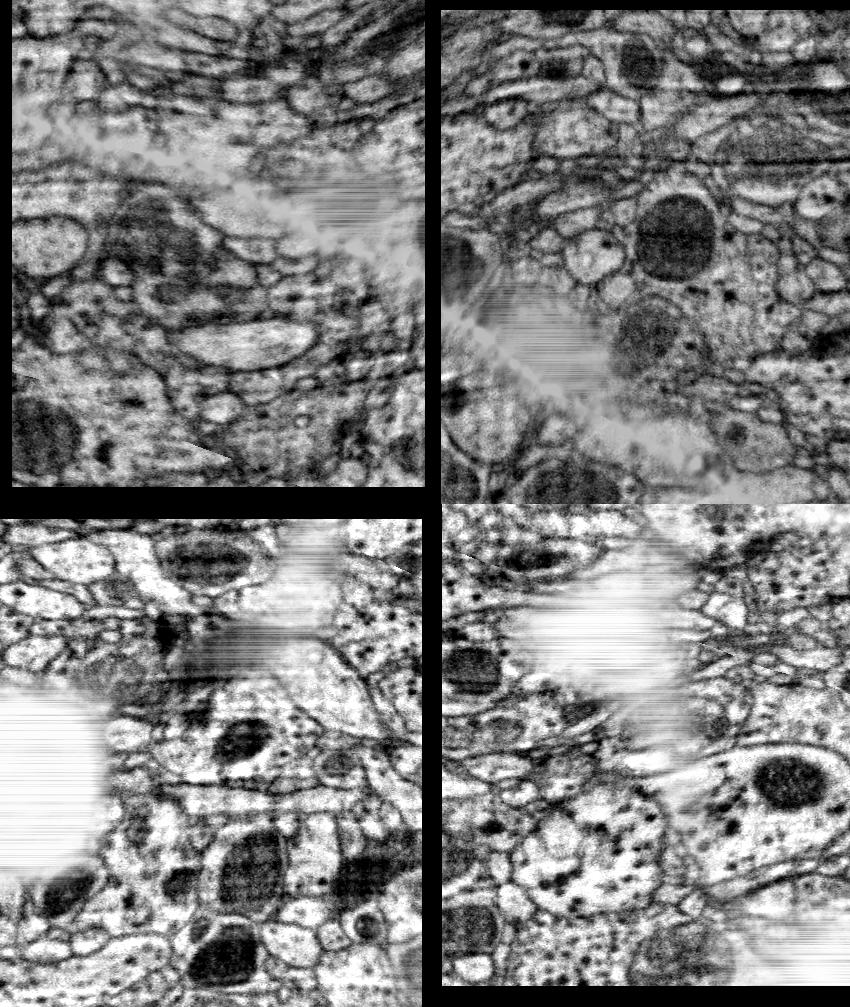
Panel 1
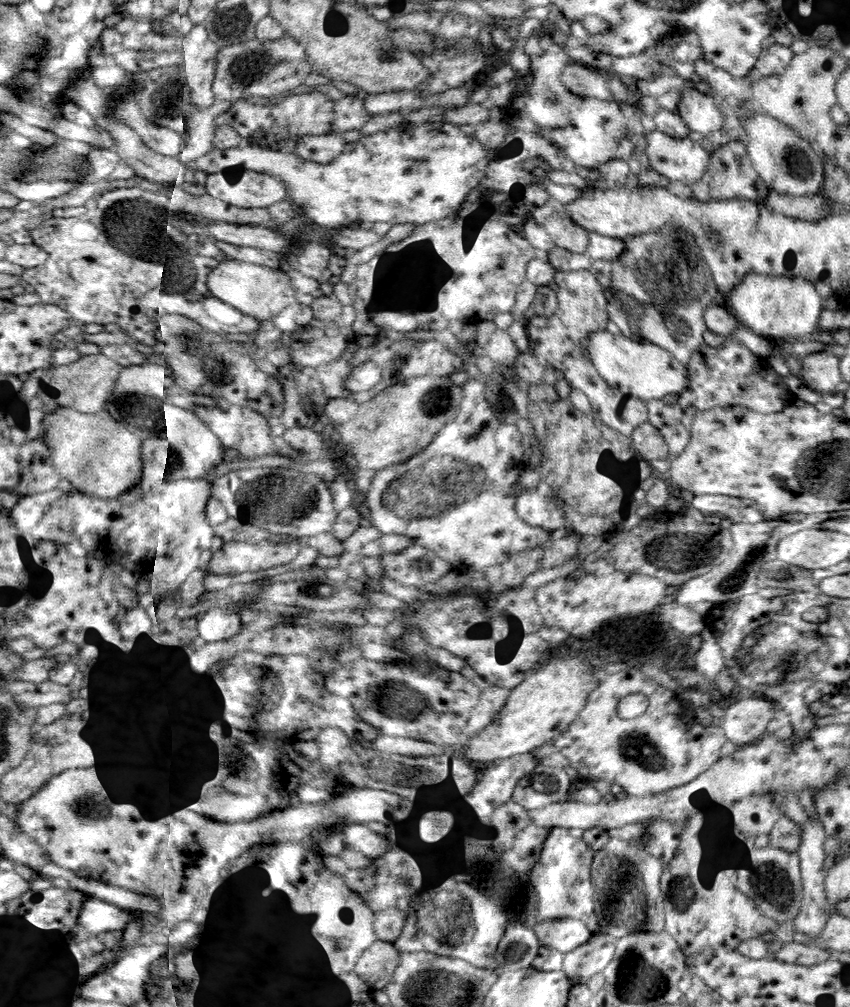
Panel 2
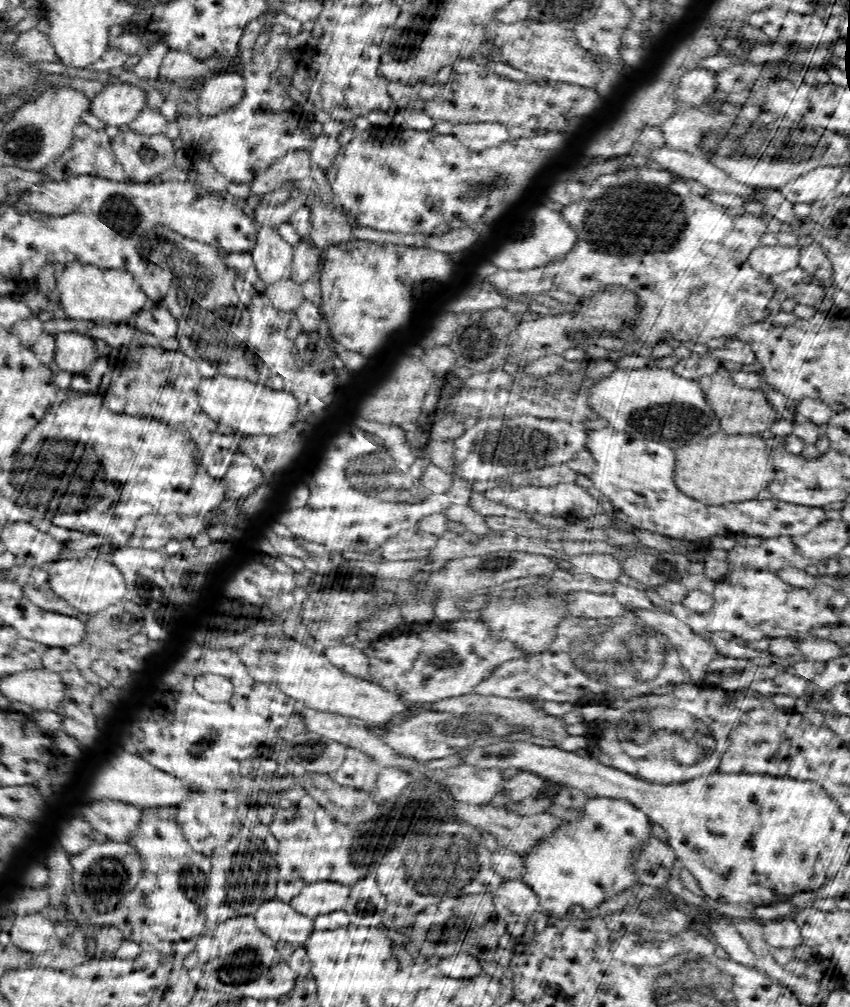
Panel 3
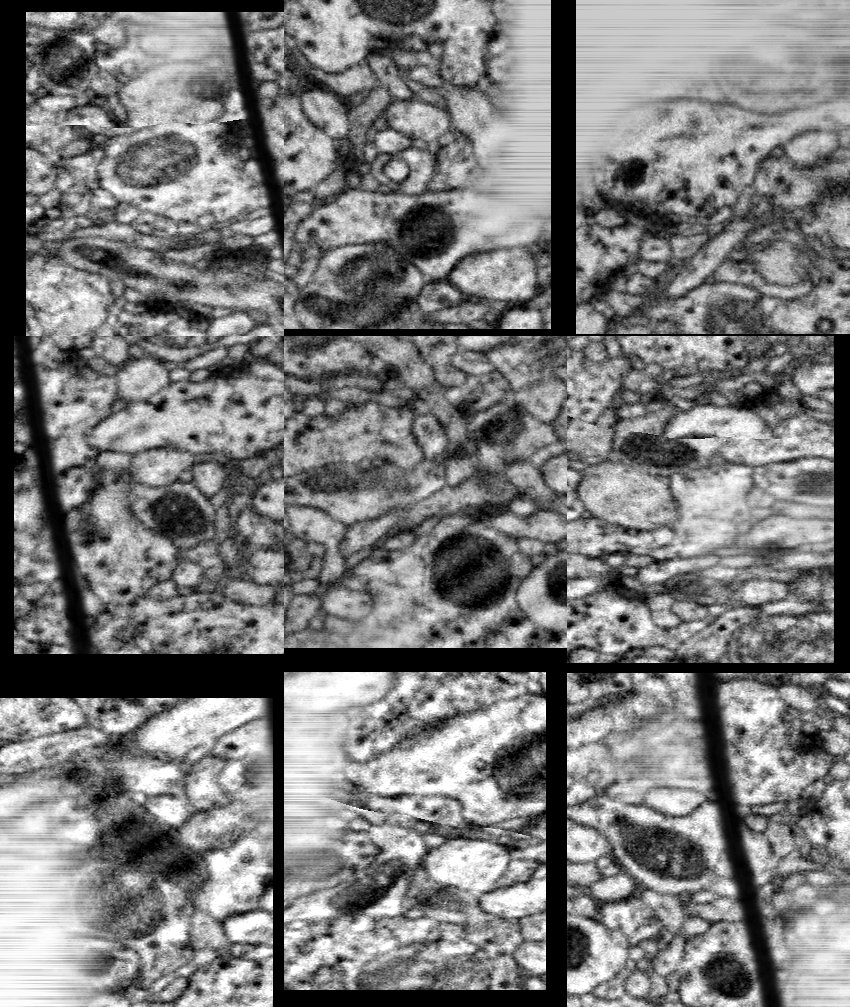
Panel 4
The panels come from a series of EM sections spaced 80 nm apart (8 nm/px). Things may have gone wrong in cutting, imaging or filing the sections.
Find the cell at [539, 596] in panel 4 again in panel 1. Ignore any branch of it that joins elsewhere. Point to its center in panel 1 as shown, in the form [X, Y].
[589, 258]

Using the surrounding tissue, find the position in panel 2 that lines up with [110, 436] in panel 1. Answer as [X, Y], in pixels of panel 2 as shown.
[770, 469]

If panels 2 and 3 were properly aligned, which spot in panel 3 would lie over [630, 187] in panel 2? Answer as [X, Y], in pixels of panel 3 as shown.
[197, 192]

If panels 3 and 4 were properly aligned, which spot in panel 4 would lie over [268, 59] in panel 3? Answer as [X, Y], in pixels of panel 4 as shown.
[846, 751]

